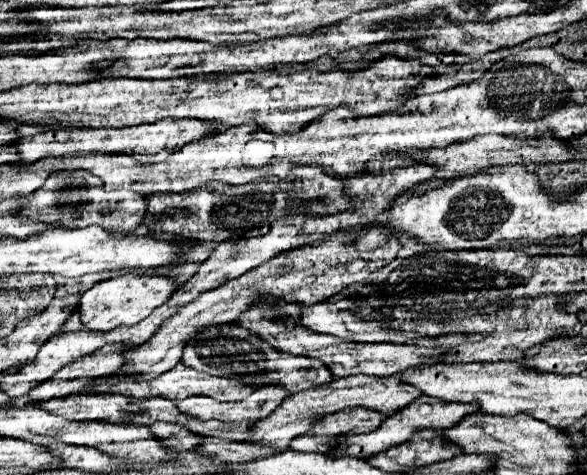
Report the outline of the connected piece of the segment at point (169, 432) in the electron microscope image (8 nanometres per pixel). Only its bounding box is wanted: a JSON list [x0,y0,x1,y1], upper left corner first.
[150,422,190,438]

